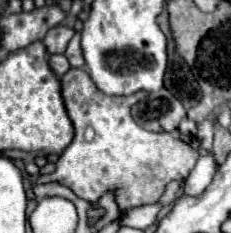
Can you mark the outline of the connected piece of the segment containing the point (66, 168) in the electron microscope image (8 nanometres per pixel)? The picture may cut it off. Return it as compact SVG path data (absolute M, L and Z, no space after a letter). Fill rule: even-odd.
M70 68L62 80L62 96L68 116L74 124L76 136L72 144L60 154L56 172L38 176L38 184L60 182L74 190L76 196L96 202L102 194L112 190L120 202L120 212L156 204L172 180L184 180L194 170L200 152L198 140L184 142L182 134L154 134L140 128L132 116L130 106L146 99L148 93L138 91L130 96L108 96L96 88L90 74L82 68ZM86 130L94 130L94 138L86 140Z

